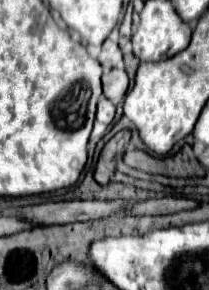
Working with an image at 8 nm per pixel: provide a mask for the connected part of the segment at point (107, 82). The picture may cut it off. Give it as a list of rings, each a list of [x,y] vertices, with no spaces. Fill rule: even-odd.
[[[113,68],[103,76],[103,94],[105,98],[109,98],[113,104],[119,104],[127,92],[129,80],[127,80],[127,72]]]

